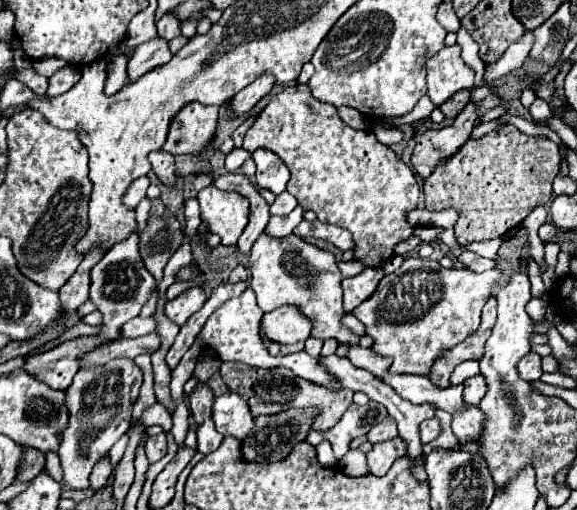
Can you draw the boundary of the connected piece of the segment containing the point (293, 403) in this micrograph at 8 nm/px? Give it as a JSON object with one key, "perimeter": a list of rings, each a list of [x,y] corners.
{"perimeter":[[[223,363],[219,373],[221,373],[225,385],[233,393],[241,395],[247,401],[247,405],[255,417],[275,415],[275,413],[281,413],[287,409],[317,409],[319,413],[313,417],[313,425],[311,425],[315,431],[329,431],[333,425],[339,423],[339,419],[343,417],[347,407],[353,403],[351,401],[353,391],[327,389],[319,383],[297,377],[295,373],[291,373],[291,369],[285,369],[285,367],[259,369],[259,367],[251,367],[251,365],[227,365],[227,363]]]}

